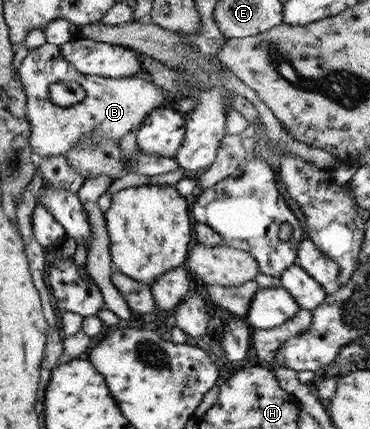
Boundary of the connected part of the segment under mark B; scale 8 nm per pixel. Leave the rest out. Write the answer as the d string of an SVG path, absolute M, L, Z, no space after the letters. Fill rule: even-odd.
M53 43L28 49L19 64L18 79L25 92L25 112L29 123L29 143L33 153L43 155L63 155L77 139L83 136L93 137L94 144L100 144L99 137L113 139L116 144L127 131L136 131L145 119L145 115L153 109L163 107L164 96L161 88L156 86L150 76L133 76L133 78L105 78L89 76L77 72L61 56L59 47ZM74 80L85 91L82 101L65 107L57 106L47 96L46 87L55 82Z

